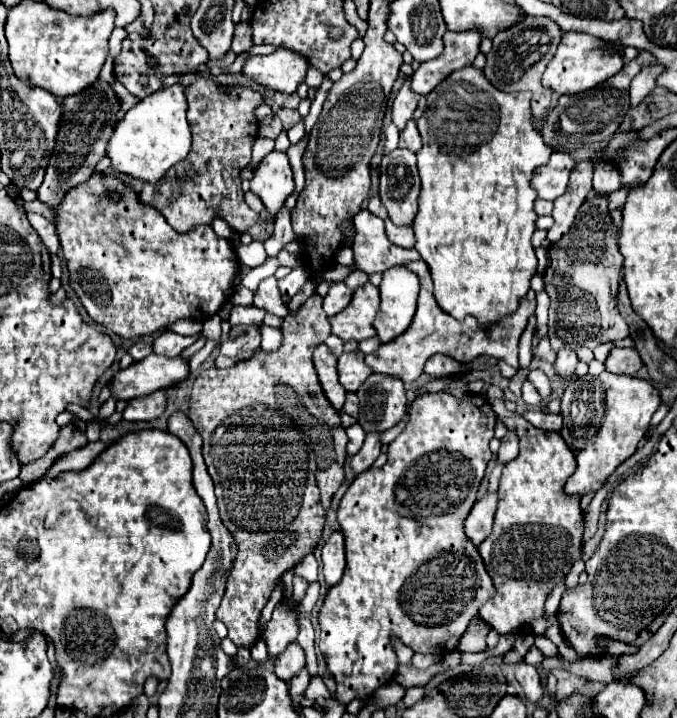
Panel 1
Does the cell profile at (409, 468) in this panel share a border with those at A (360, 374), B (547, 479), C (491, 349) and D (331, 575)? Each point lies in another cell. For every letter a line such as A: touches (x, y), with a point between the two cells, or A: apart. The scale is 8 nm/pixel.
A: apart
B: touches (490, 578)
C: apart
D: touches (345, 559)

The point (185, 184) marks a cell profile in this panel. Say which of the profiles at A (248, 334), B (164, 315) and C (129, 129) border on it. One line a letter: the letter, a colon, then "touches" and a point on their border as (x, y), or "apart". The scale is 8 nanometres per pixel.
A: apart
B: touches (166, 219)
C: touches (189, 128)

